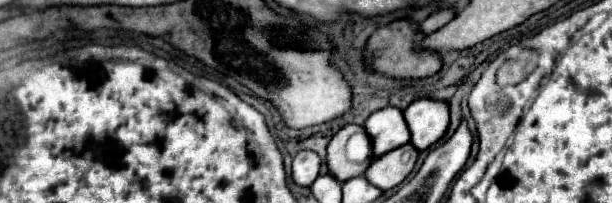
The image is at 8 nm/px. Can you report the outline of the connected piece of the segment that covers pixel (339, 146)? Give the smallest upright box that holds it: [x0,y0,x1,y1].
[328,124,368,182]

